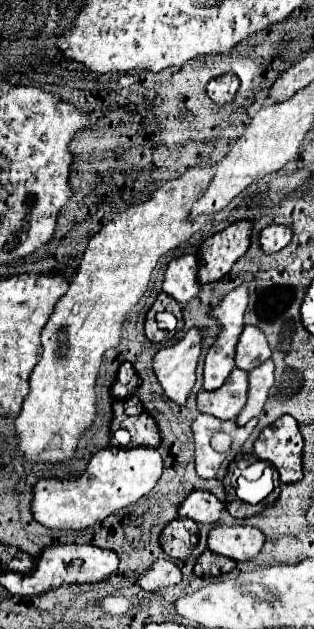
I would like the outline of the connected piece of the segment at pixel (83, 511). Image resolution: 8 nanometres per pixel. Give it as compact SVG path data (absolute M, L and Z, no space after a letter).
M157 448L99 450L77 480L39 480L33 498L33 516L47 528L83 530L149 494L163 474L163 456Z

